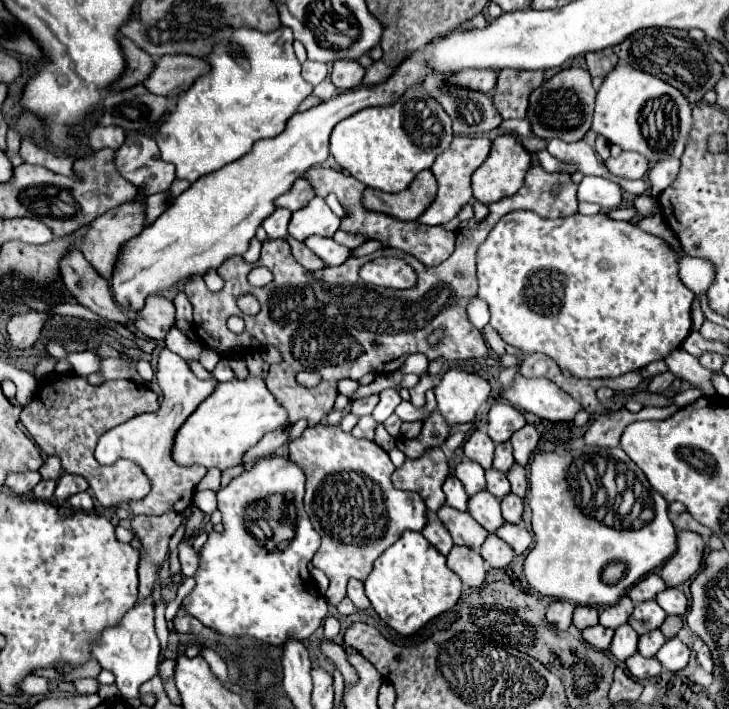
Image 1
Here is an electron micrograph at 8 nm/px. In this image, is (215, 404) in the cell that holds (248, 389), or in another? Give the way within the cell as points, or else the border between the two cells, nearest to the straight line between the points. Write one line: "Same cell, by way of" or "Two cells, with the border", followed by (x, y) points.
Same cell, by way of (217, 402)

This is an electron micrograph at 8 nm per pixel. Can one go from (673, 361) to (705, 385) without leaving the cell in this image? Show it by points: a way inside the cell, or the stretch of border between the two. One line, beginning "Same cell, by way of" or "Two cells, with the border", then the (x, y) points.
Same cell, by way of (687, 372)

